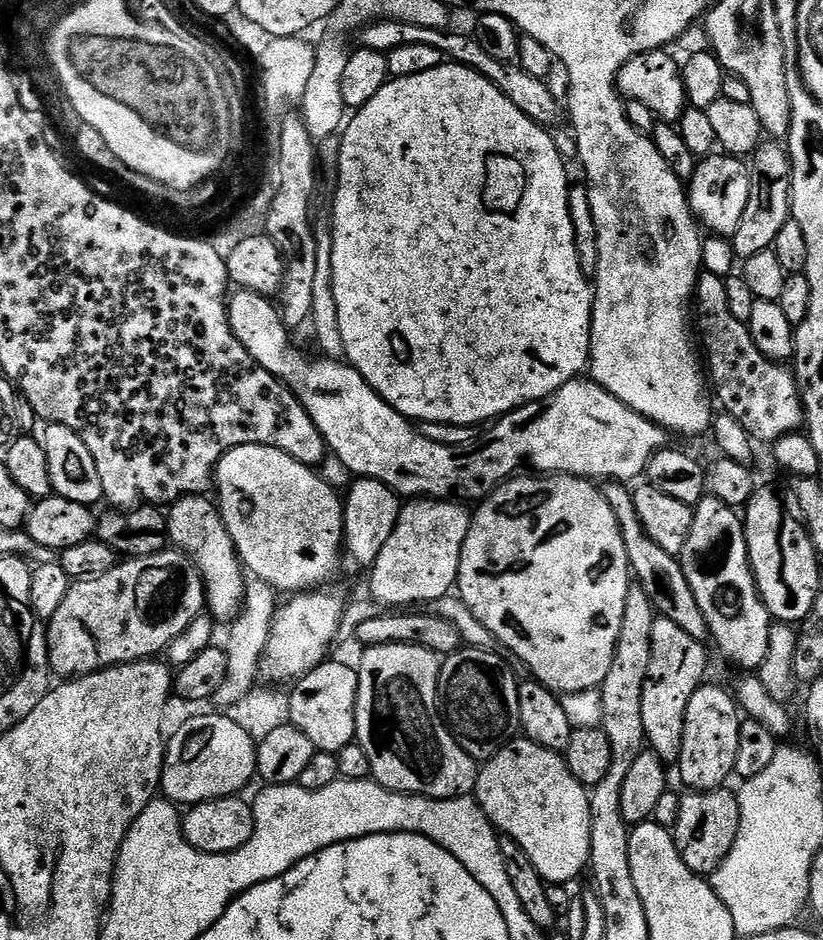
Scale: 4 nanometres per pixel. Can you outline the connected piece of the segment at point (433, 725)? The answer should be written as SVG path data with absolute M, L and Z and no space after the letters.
M383 644L373 648L364 648L360 664L358 663L358 698L356 699L356 738L355 743L366 750L366 758L370 758L370 770L372 771L371 779L377 784L388 788L391 792L402 792L410 796L427 796L429 800L455 800L458 796L472 796L476 790L476 778L478 775L477 761L473 760L462 746L458 746L456 739L452 737L451 730L444 723L444 717L440 714L440 706L436 699L438 690L438 678L440 677L441 657L435 652L426 650L422 646L413 644Z

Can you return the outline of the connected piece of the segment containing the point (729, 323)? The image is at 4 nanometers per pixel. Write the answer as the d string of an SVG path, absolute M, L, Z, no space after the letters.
M701 271L700 278L696 281L694 297L694 316L695 319L696 316L700 319L700 336L704 339L702 352L706 357L706 368L710 373L715 399L718 404L720 399L720 404L724 407L721 409L727 415L742 422L753 441L775 442L790 432L800 432L804 428L804 407L791 367L766 359L758 346L754 346L754 338L747 323L730 314L730 302L726 298L724 282L723 276Z

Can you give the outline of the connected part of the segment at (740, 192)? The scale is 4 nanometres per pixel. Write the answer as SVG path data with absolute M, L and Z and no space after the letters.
M709 154L699 161L691 180L687 181L688 205L692 214L713 237L731 238L742 222L750 199L749 165L741 157L727 154Z

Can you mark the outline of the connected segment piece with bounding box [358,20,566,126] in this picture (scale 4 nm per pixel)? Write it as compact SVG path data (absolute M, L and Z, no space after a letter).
M376 20L372 24L367 24L364 28L359 29L359 43L370 50L378 50L382 53L389 53L395 48L402 46L434 46L434 50L440 52L441 57L447 58L451 63L461 64L470 70L474 70L478 74L482 74L482 78L486 78L494 86L498 86L498 90L502 90L502 94L506 94L506 98L510 98L510 102L514 102L514 106L518 106L518 110L522 110L522 114L526 114L534 122L545 126L553 126L552 124L565 123L566 108L563 103L556 101L556 96L547 87L545 81L538 78L530 78L530 74L526 74L519 63L504 63L496 61L494 58L486 54L486 50L482 48L478 40L471 35L463 36L460 32L452 32L453 30L426 30L426 26L410 26L402 22L394 22L393 20Z

